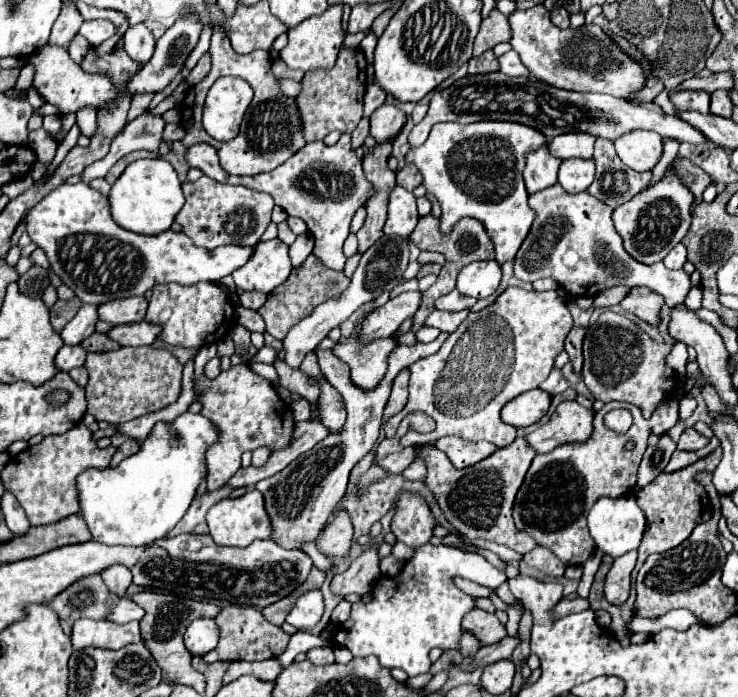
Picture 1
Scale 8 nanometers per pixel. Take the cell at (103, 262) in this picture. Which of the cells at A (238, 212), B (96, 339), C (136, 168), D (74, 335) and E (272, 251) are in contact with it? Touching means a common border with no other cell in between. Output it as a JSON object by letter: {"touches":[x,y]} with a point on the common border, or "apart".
{"A":{"touches":[216,247]},"B":"apart","C":{"touches":[128,229]},"D":{"touches":[91,303]},"E":{"touches":[245,262]}}

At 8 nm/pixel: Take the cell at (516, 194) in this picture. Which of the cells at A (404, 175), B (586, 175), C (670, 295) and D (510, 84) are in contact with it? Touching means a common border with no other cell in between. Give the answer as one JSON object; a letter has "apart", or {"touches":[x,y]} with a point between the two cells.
{"A":{"touches":[418,171]},"B":"apart","C":{"touches":[530,225]},"D":{"touches":[481,120]}}

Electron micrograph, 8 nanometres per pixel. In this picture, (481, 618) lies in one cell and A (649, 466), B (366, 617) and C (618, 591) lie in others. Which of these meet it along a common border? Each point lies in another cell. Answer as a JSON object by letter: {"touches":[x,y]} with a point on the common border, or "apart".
{"A":"apart","B":{"touches":[463,616]},"C":"apart"}

